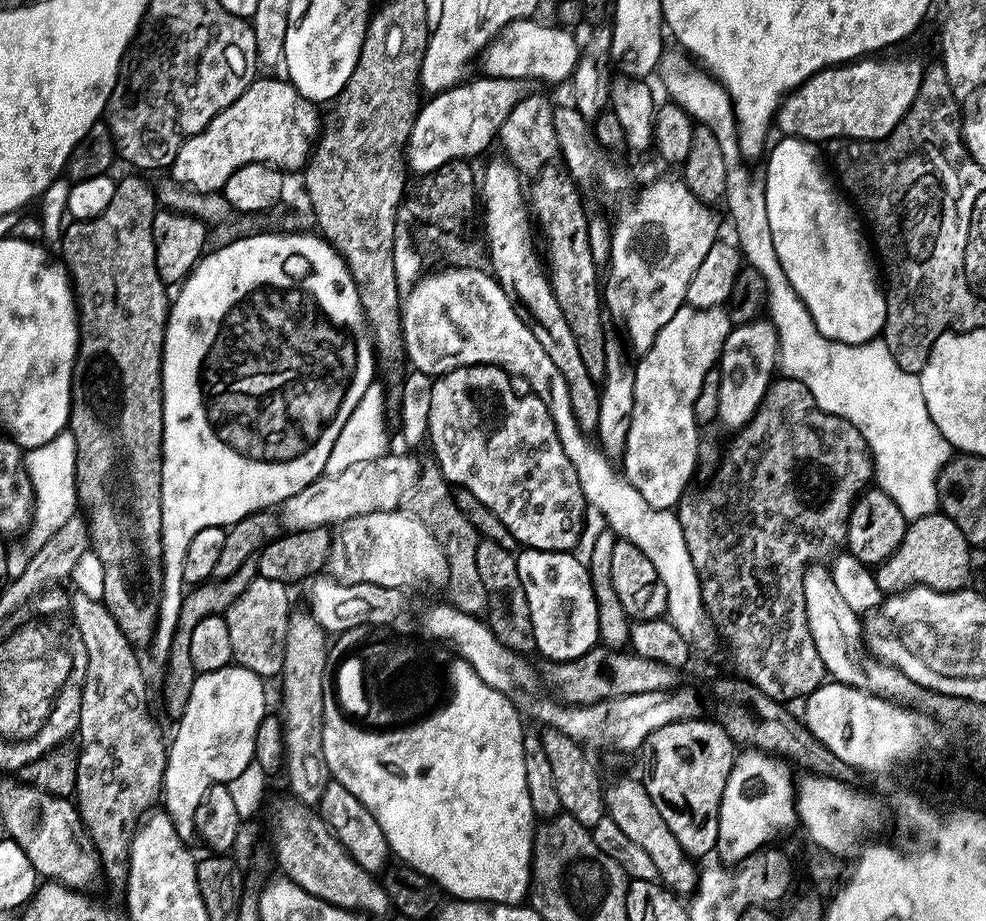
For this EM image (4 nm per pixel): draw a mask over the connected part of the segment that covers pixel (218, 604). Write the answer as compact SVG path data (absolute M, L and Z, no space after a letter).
M249 559L230 574L229 577L209 579L207 582L195 585L191 590L185 591L182 610L178 614L178 626L174 630L174 642L170 648L170 654L166 661L168 667L168 712L172 718L179 718L186 710L186 702L190 702L190 690L194 690L194 682L197 678L194 661L190 659L190 637L194 635L194 626L202 622L202 618L219 616L250 586L250 582L258 575L258 564L255 559Z

